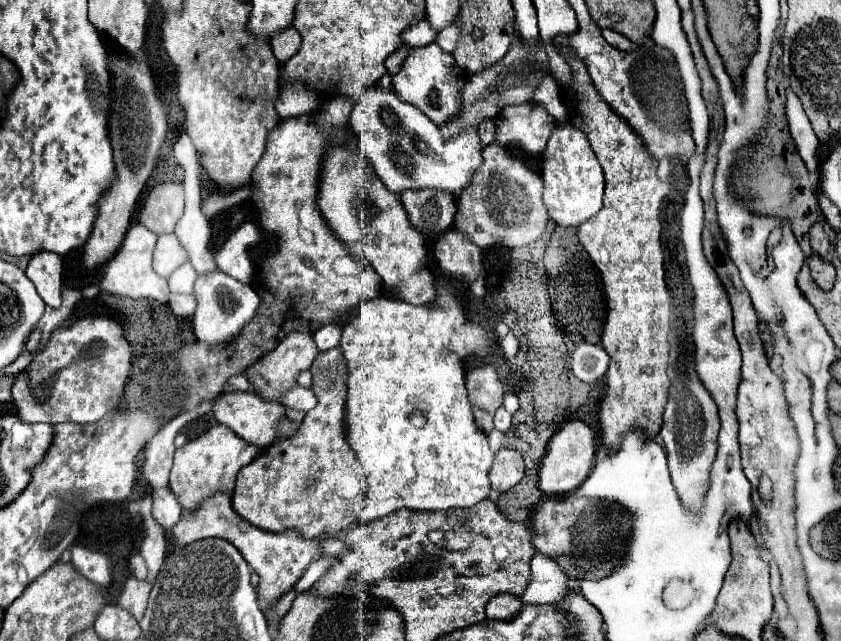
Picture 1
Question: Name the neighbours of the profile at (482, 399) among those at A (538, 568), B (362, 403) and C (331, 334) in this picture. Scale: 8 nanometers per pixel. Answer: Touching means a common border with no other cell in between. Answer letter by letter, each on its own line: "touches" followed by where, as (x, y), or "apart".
A: apart
B: touches (470, 405)
C: apart

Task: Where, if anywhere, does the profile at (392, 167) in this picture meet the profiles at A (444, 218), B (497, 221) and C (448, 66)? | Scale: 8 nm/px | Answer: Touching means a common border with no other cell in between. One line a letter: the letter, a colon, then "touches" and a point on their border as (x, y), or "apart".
A: touches (429, 187)
B: touches (473, 173)
C: touches (415, 106)

